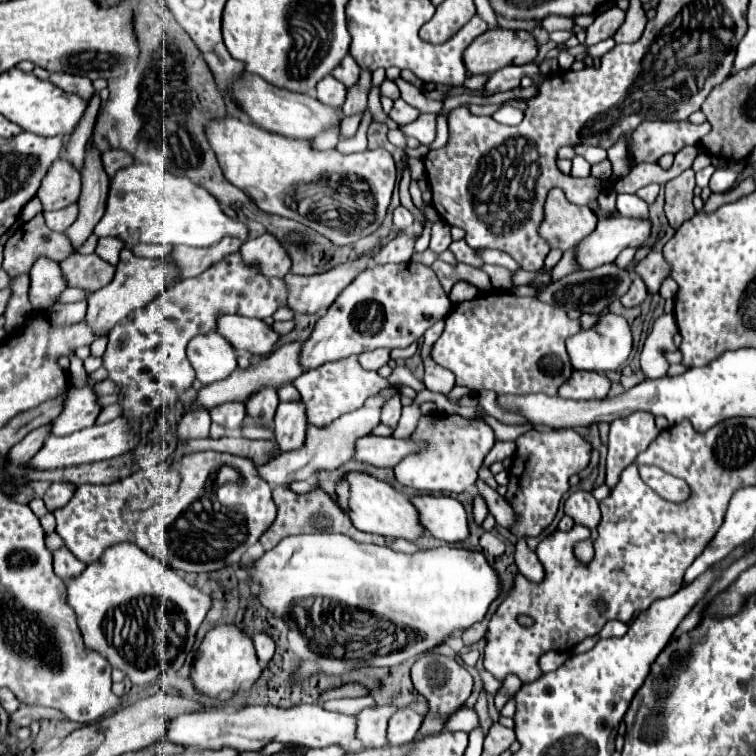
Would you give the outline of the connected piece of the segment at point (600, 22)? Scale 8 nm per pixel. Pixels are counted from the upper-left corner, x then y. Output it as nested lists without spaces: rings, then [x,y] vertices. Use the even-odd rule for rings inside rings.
[[[610,7],[606,9],[602,15],[598,15],[594,19],[594,23],[586,29],[586,45],[594,45],[598,41],[604,41],[608,37],[612,37],[620,25],[624,23],[624,17],[626,17],[626,11],[622,11],[620,7]]]

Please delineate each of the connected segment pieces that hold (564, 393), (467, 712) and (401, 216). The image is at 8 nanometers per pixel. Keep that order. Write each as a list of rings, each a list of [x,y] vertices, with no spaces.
[[[572,371],[560,385],[558,395],[564,399],[604,399],[610,391],[610,379],[596,371]]]
[[[468,707],[456,711],[444,725],[444,729],[448,731],[466,731],[466,733],[470,733],[474,727],[478,727],[478,715],[474,709]]]
[[[402,205],[394,211],[394,227],[398,227],[398,229],[408,229],[408,227],[412,227],[412,223],[414,223],[414,217],[410,215],[410,211],[408,209],[404,209]]]

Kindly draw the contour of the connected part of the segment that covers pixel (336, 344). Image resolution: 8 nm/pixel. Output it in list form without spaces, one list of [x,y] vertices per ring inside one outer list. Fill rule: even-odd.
[[[414,261],[370,265],[338,295],[338,299],[328,307],[328,311],[316,321],[316,327],[310,339],[302,347],[300,361],[306,369],[312,369],[328,361],[336,361],[348,355],[360,355],[364,351],[372,351],[378,347],[386,347],[386,349],[408,347],[410,343],[418,341],[424,335],[424,331],[430,329],[436,321],[446,317],[450,309],[452,309],[452,303],[444,293],[436,273],[428,265],[414,263]]]

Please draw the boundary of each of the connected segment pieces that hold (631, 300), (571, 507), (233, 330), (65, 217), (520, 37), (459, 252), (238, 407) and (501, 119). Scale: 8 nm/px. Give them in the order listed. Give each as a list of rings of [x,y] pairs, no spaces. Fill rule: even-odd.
[[[636,277],[636,279],[632,281],[632,287],[628,289],[626,295],[622,295],[620,301],[622,301],[624,307],[638,307],[638,305],[644,303],[646,297],[648,297],[648,291],[646,291],[646,287],[644,287],[644,281],[642,281],[640,277]]]
[[[576,491],[574,495],[570,495],[564,505],[564,511],[568,517],[574,519],[576,525],[584,525],[588,529],[594,529],[600,523],[598,501],[588,491]]]
[[[220,315],[216,331],[236,351],[250,351],[254,355],[268,355],[280,337],[264,321],[242,315]]]
[[[74,203],[72,207],[66,207],[66,209],[60,209],[60,211],[44,213],[44,219],[46,219],[46,225],[48,225],[52,231],[64,233],[64,231],[76,221],[76,215],[78,215],[78,205]]]
[[[488,29],[476,37],[464,51],[466,69],[474,75],[494,73],[508,65],[532,63],[538,55],[538,43],[530,31]]]
[[[462,239],[462,241],[454,241],[454,243],[450,245],[450,251],[456,255],[456,259],[458,259],[460,263],[466,263],[466,265],[472,265],[472,267],[482,267],[482,259],[476,255],[474,249],[470,249],[470,247],[466,245],[464,239]]]
[[[226,403],[210,411],[210,419],[226,429],[226,435],[240,435],[246,417],[246,407],[242,403]]]
[[[502,107],[502,109],[498,109],[494,115],[492,115],[498,123],[504,123],[504,125],[518,125],[522,119],[524,119],[524,113],[522,111],[518,111],[518,109],[514,109],[514,107]]]

